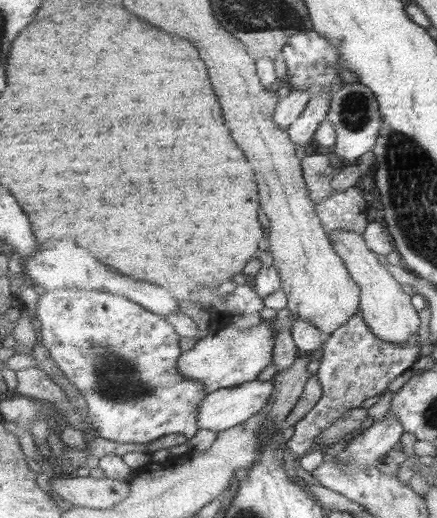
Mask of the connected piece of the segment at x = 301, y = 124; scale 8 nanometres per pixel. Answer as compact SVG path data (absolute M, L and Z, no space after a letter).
M321 91L319 95L315 95L311 99L311 102L309 102L309 105L307 105L305 111L303 111L303 114L287 130L295 146L300 145L307 148L313 138L316 140L315 134L317 130L328 118L332 106L332 97L329 91Z

